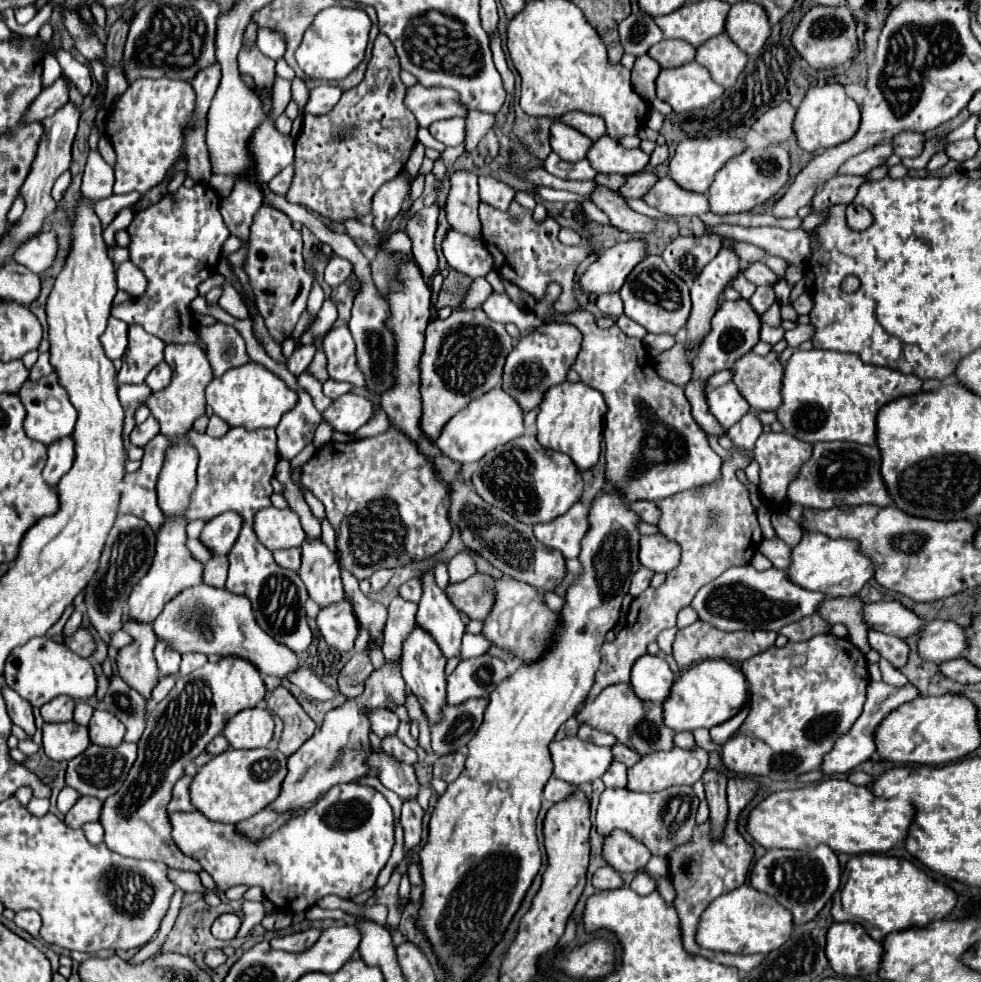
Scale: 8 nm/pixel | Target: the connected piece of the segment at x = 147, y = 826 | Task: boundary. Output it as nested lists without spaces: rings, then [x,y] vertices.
[[[221,657],[217,663],[207,663],[201,669],[193,671],[189,675],[189,679],[179,677],[177,679],[177,687],[151,709],[151,715],[147,719],[147,727],[139,739],[139,751],[137,751],[137,761],[131,767],[127,781],[123,783],[123,789],[119,789],[117,793],[109,795],[103,801],[103,809],[101,809],[101,817],[99,823],[105,829],[103,841],[105,845],[125,857],[135,857],[135,859],[153,859],[153,861],[163,861],[167,867],[171,869],[179,869],[179,871],[201,871],[201,865],[183,855],[179,851],[179,847],[171,841],[171,823],[167,821],[167,803],[171,799],[171,789],[175,785],[175,781],[183,775],[183,767],[193,761],[199,753],[205,751],[207,743],[219,735],[223,731],[223,725],[229,717],[233,717],[235,713],[239,713],[241,709],[249,709],[259,705],[265,699],[265,683],[261,679],[259,669],[255,669],[255,665],[243,657]]]

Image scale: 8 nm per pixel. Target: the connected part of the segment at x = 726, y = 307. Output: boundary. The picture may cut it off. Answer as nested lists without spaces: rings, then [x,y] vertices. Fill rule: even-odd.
[[[737,299],[737,301],[721,301],[715,317],[711,319],[711,331],[707,333],[707,337],[703,339],[703,345],[699,347],[699,353],[695,353],[695,357],[691,359],[693,365],[693,379],[691,383],[685,387],[685,397],[691,403],[691,413],[693,419],[697,421],[697,425],[707,433],[707,435],[721,435],[725,429],[719,429],[719,423],[711,417],[707,403],[705,403],[705,379],[717,371],[727,369],[727,359],[739,359],[743,357],[743,353],[749,353],[753,349],[755,343],[759,343],[759,315],[753,311],[753,307],[749,305],[747,299]]]

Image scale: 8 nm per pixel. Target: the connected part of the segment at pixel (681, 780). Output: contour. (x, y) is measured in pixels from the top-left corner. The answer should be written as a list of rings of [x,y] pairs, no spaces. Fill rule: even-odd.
[[[673,747],[671,751],[659,751],[645,755],[637,761],[637,765],[627,769],[627,789],[629,791],[661,791],[673,785],[693,785],[701,779],[703,771],[707,769],[707,751],[701,747],[695,749],[681,749]]]

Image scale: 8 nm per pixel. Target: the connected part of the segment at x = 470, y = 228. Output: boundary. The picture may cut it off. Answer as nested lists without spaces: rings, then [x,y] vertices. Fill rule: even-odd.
[[[459,169],[449,175],[449,183],[451,189],[445,203],[449,225],[455,225],[455,229],[463,229],[465,233],[475,233],[475,237],[479,237],[477,175]]]

